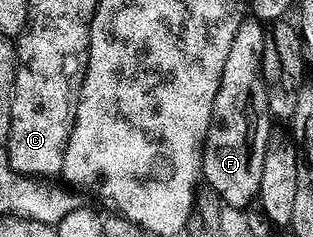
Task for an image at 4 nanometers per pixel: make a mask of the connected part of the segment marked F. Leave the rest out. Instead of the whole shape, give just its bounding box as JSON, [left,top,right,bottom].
[202,18,271,210]

